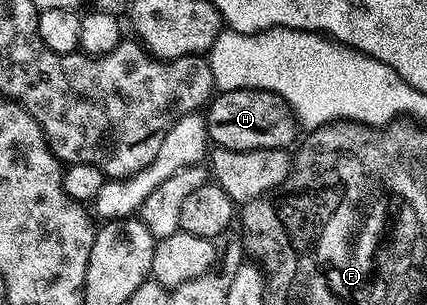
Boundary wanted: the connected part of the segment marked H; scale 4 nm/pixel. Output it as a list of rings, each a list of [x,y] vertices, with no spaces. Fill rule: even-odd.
[[[263,89],[219,92],[209,102],[204,116],[207,138],[220,149],[231,149],[232,151],[289,150],[300,137],[300,126],[294,112],[290,110],[290,104],[280,95]]]

